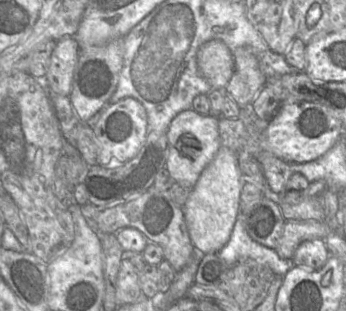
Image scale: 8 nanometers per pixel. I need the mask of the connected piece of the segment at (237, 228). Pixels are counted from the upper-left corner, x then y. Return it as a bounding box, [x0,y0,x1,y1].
[218,212,295,277]

